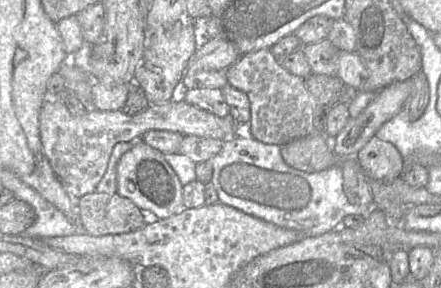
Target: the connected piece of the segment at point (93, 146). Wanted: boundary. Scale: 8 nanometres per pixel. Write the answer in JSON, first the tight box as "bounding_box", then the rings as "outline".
{"bounding_box":[39,97,244,199],"outline":[[[47,97],[39,114],[39,132],[44,153],[65,191],[74,199],[95,192],[117,143],[135,142],[150,130],[165,130],[225,141],[244,132],[244,127],[239,126],[229,115],[218,117],[188,104],[182,98],[149,105],[144,111],[132,116],[121,110],[92,110],[86,111],[82,116],[73,116],[61,99]]]}

